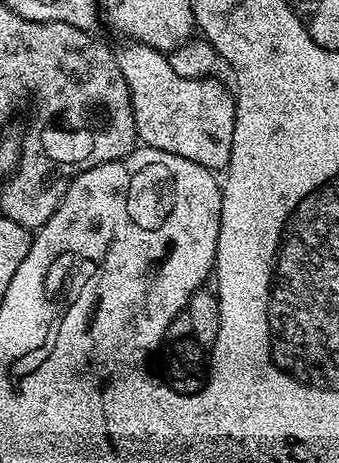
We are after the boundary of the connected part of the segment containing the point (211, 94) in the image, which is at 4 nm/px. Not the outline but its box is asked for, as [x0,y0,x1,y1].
[118,43,236,169]

